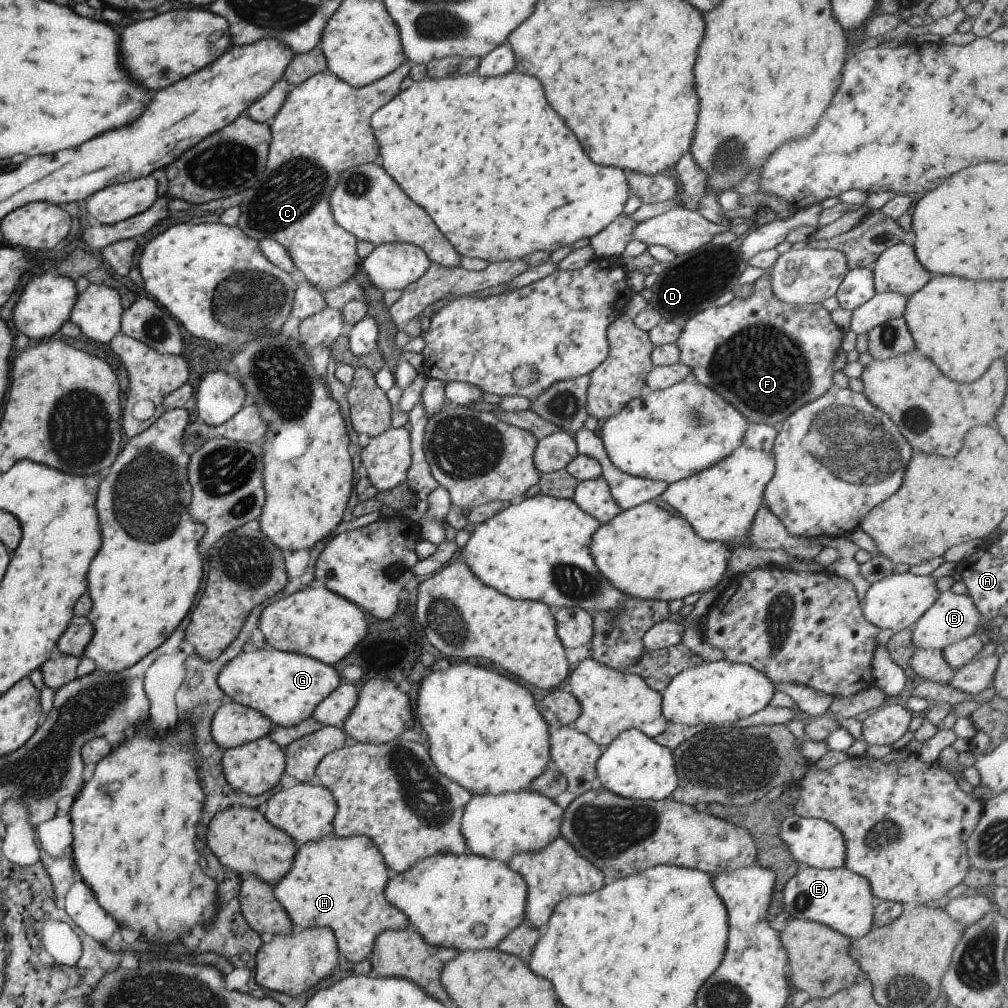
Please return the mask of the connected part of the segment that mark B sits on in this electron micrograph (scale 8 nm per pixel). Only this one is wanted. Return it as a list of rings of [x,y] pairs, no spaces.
[[[951,590],[942,592],[937,600],[914,622],[912,629],[912,643],[917,649],[925,651],[941,651],[947,645],[958,643],[974,634],[978,627],[985,627],[986,623],[980,618],[969,595],[958,595]]]

